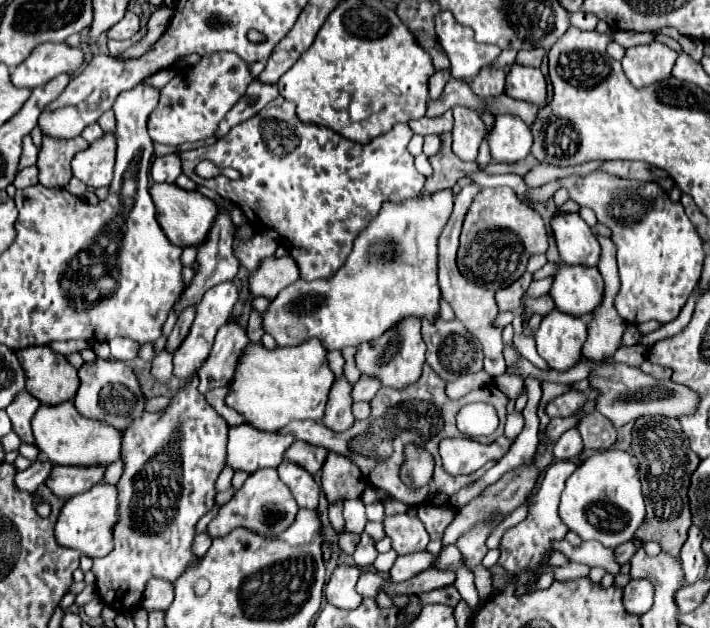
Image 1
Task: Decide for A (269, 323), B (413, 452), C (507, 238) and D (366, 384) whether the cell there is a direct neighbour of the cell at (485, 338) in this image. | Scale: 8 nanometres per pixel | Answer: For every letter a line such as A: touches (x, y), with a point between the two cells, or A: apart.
A: touches (437, 247)
B: apart
C: touches (457, 251)
D: apart

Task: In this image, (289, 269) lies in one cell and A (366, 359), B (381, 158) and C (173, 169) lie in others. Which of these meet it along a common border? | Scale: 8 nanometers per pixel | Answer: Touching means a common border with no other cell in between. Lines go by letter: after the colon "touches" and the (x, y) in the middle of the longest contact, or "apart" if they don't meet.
A: apart
B: touches (296, 265)
C: apart

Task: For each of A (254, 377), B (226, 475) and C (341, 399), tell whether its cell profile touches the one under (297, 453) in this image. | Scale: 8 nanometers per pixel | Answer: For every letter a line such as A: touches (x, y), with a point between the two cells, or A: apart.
A: apart
B: apart
C: apart

